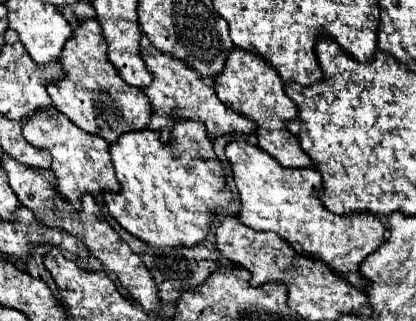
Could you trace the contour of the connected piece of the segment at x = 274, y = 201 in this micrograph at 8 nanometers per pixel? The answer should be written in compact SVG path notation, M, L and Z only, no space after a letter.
M233 139L227 143L225 157L231 163L233 179L239 191L241 209L237 217L245 227L277 233L299 255L327 263L335 275L349 281L357 289L365 289L367 281L359 275L359 265L367 257L369 249L379 249L385 241L385 227L375 215L335 215L327 211L327 207L323 207L315 197L315 191L321 187L321 175L313 167L281 167L269 153L243 139Z

